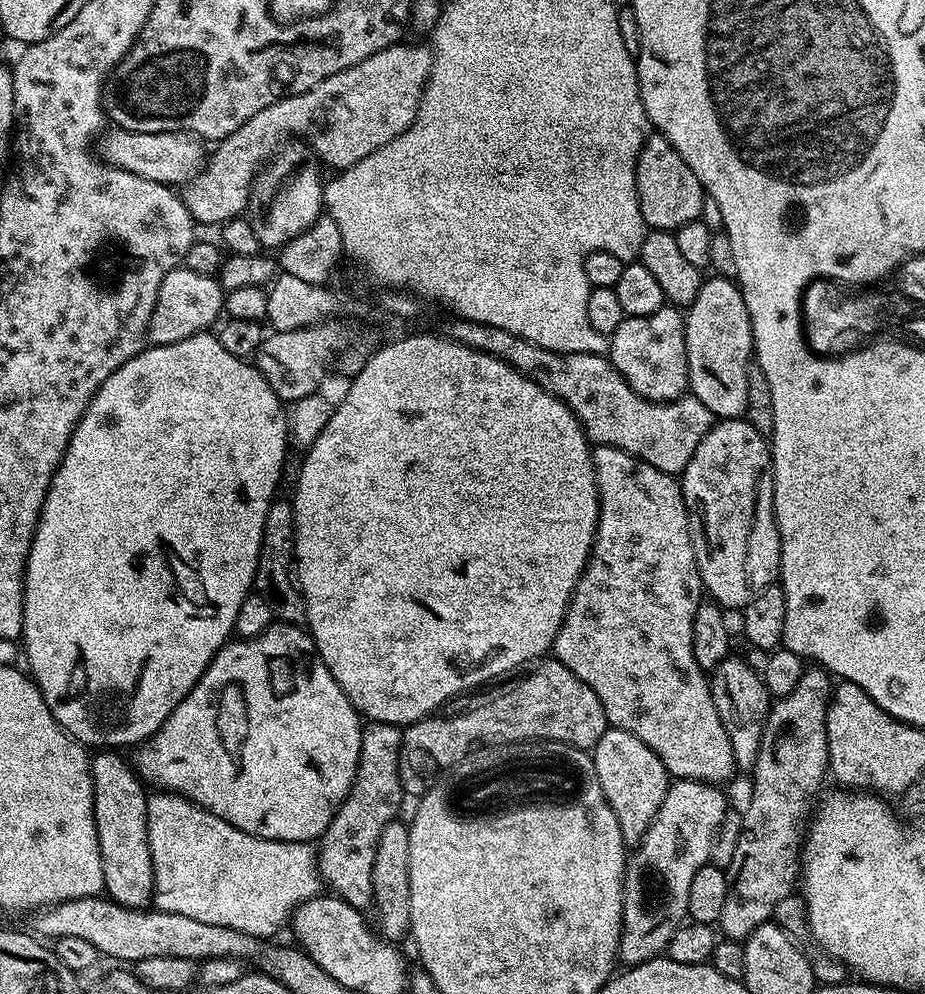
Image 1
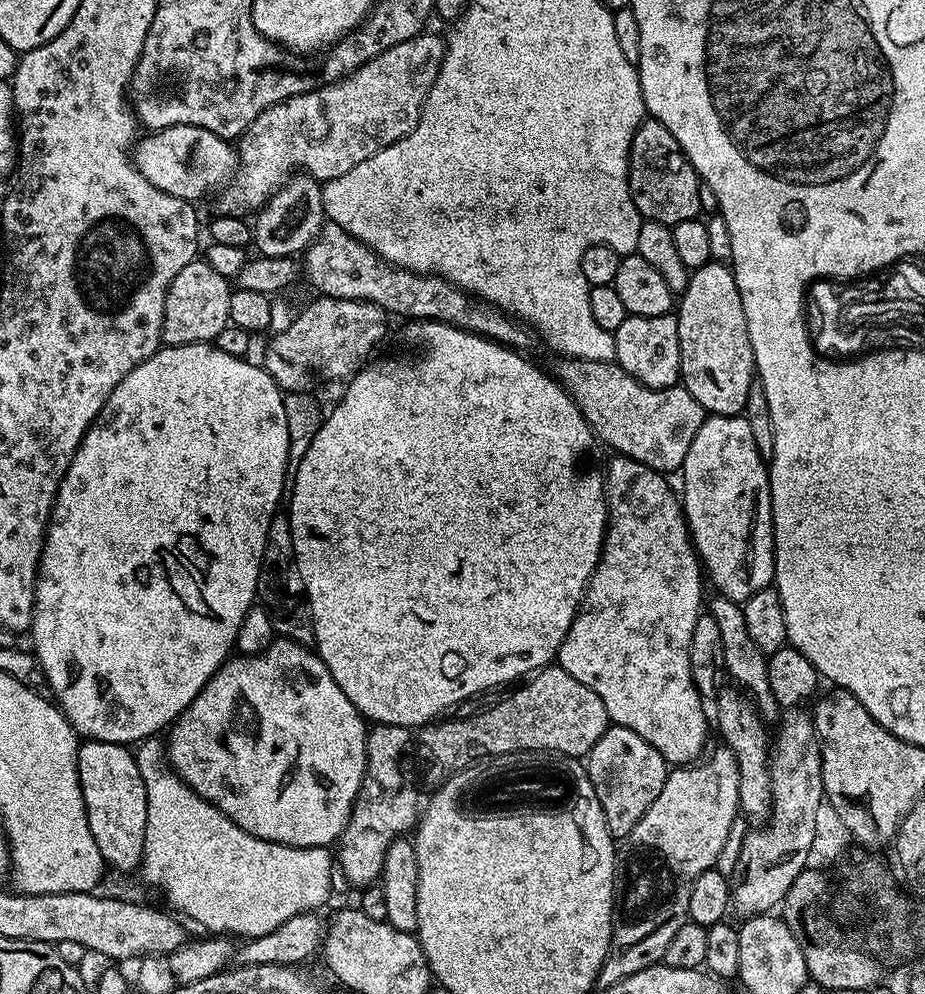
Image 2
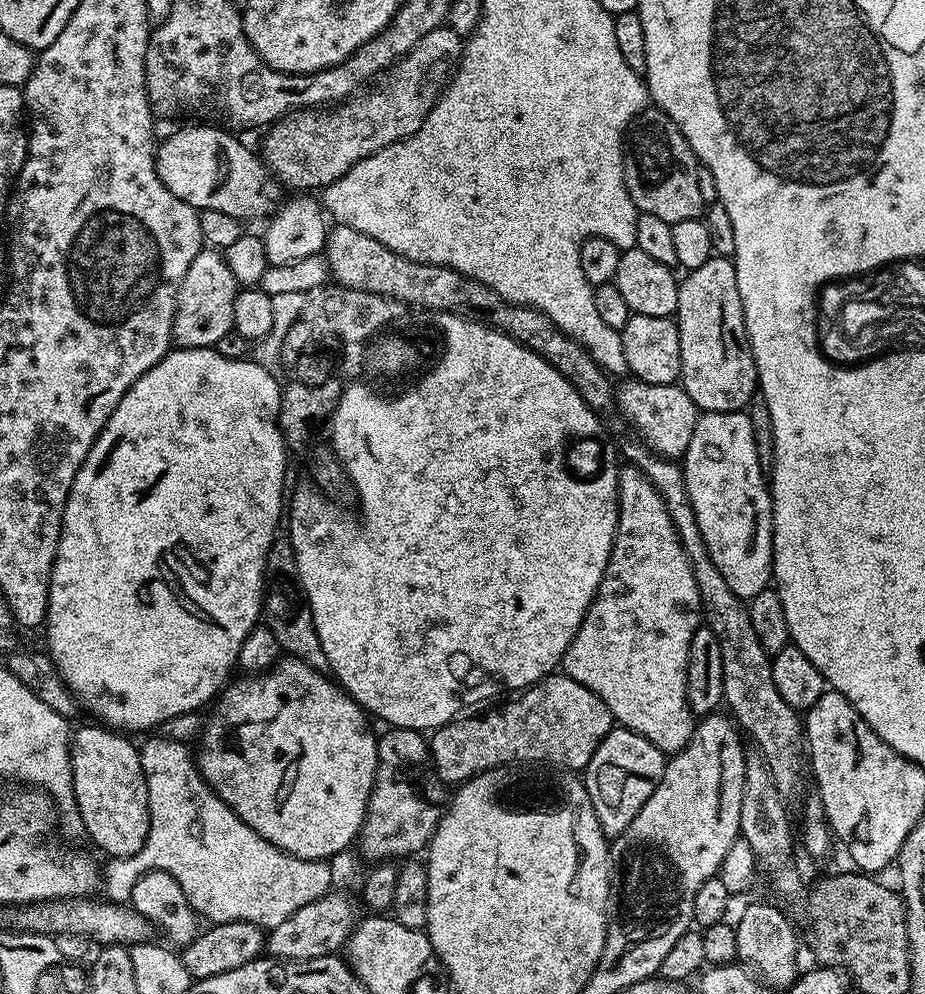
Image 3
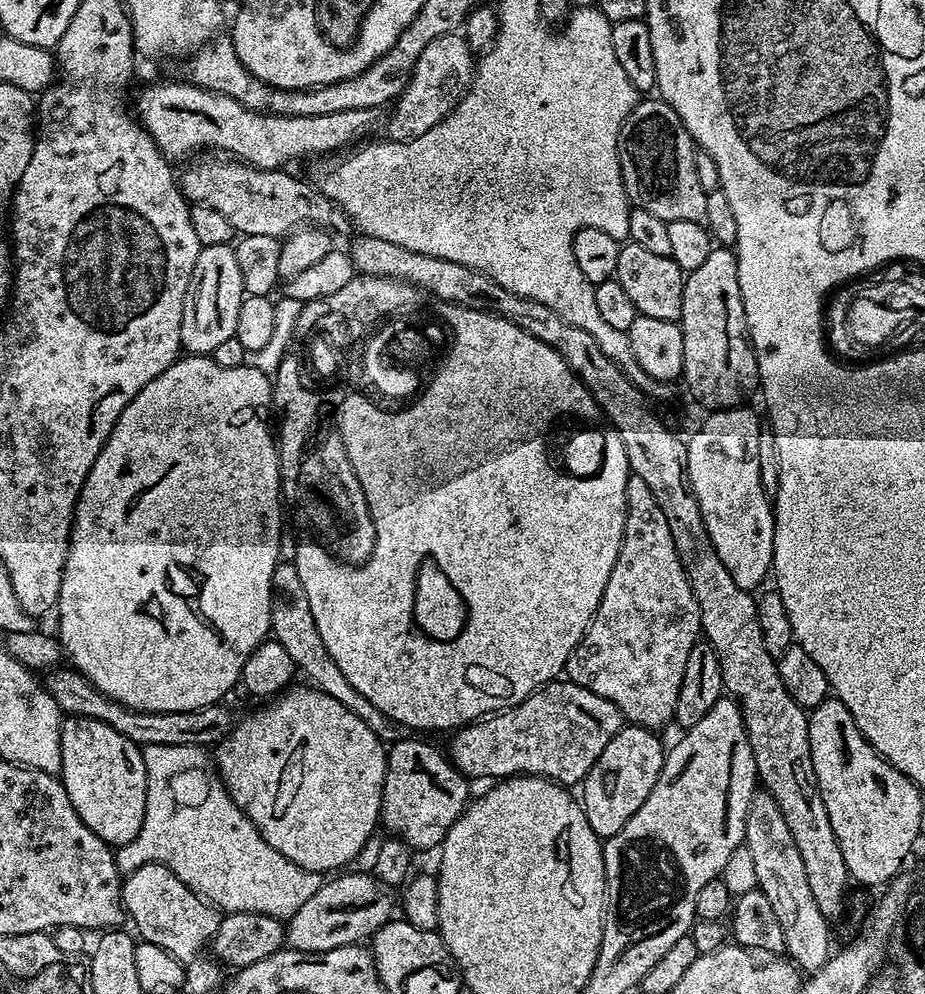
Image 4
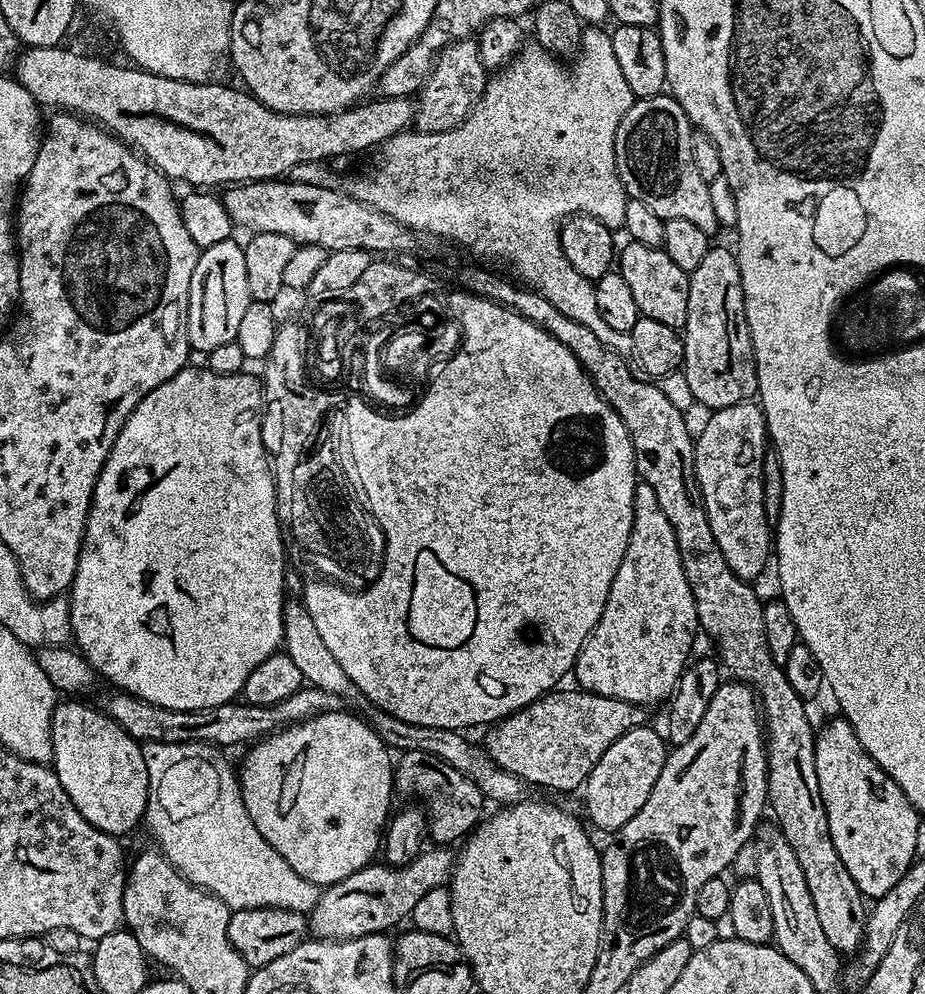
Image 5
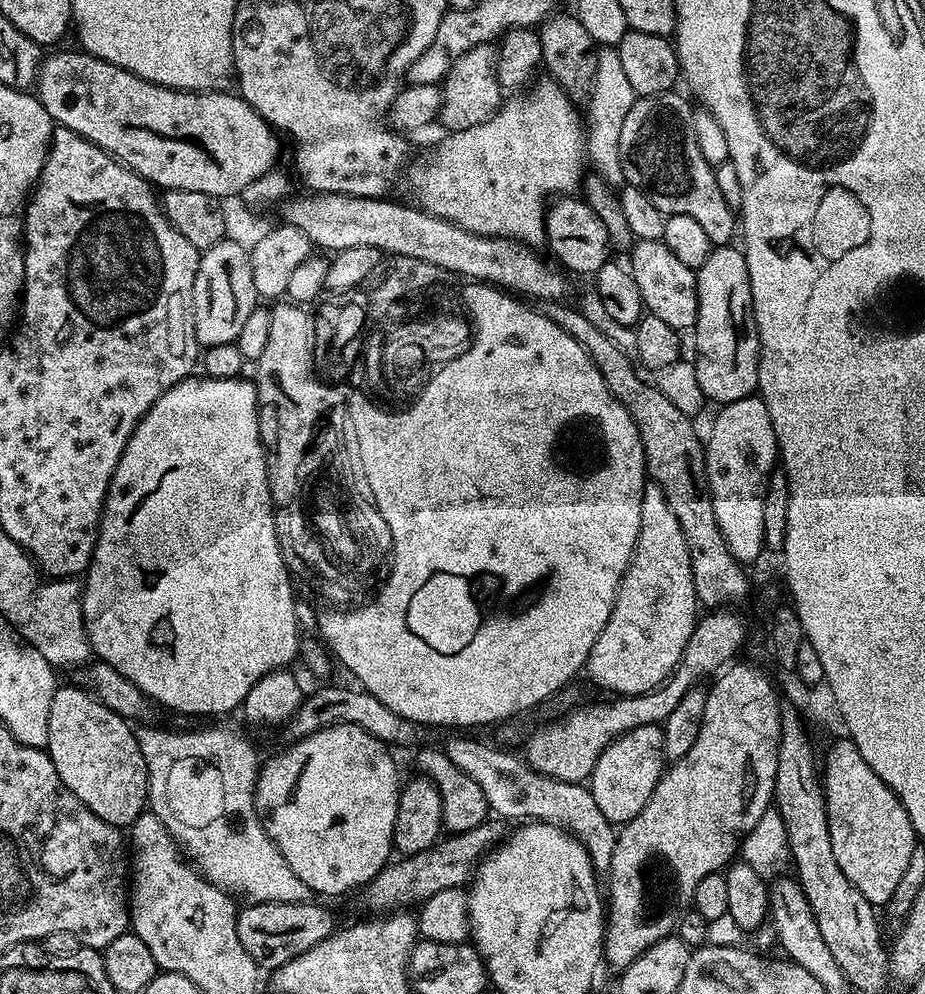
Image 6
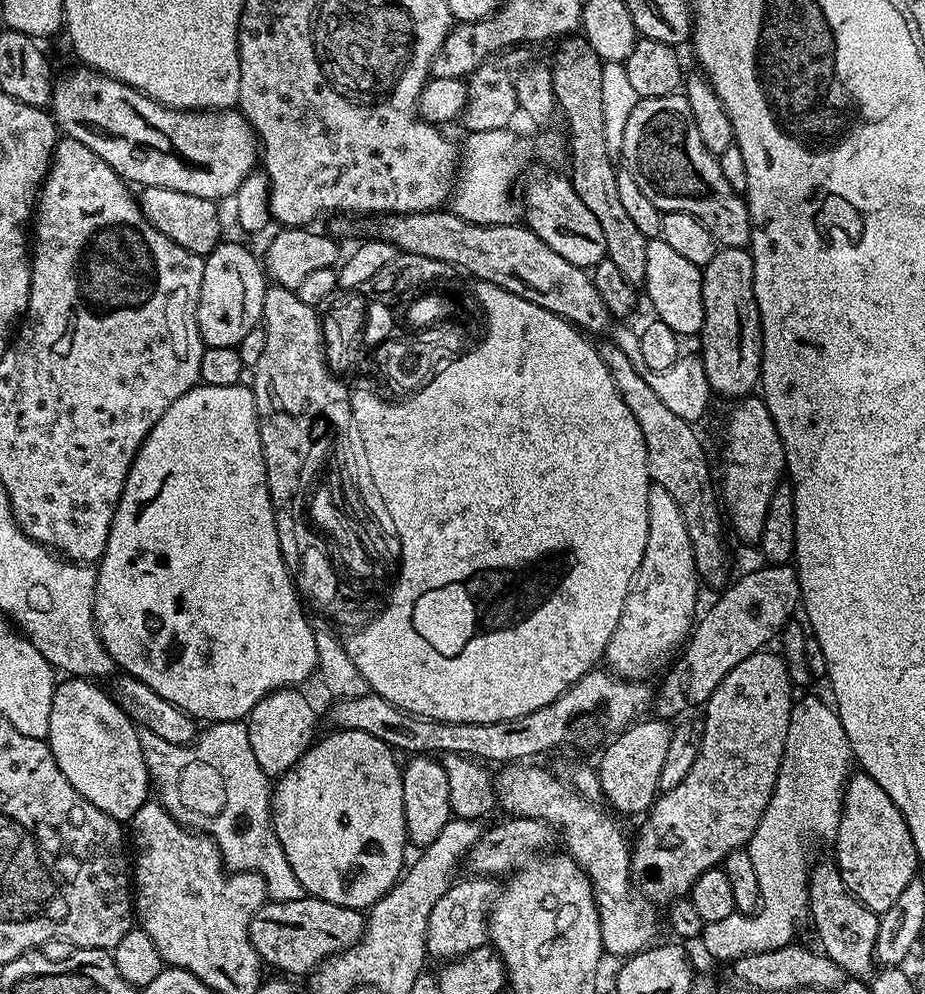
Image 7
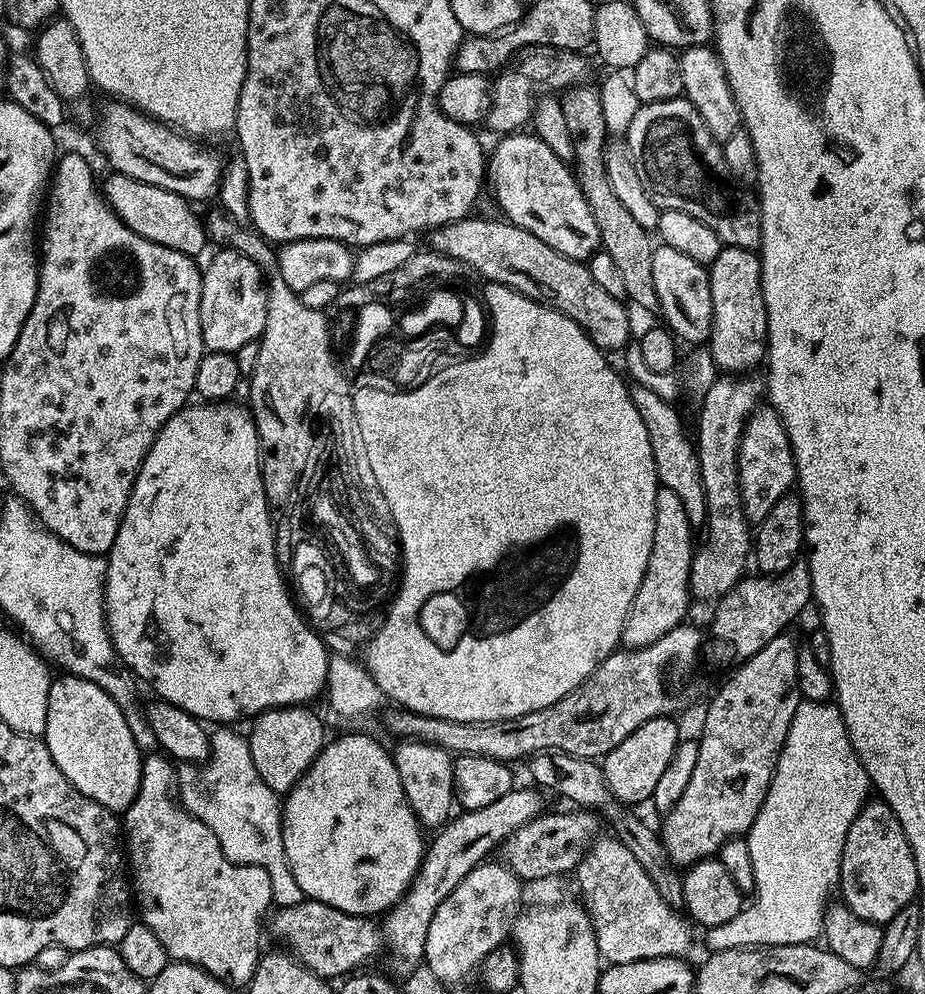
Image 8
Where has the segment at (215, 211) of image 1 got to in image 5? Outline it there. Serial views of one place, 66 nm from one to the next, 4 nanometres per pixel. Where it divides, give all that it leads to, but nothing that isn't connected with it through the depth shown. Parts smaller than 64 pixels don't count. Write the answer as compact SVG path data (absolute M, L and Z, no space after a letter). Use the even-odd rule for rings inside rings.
M475 39L459 40L443 48L436 57L436 65L432 67L427 82L418 93L415 127L422 132L445 132L461 124L484 93L488 78L489 73L479 56L479 46Z

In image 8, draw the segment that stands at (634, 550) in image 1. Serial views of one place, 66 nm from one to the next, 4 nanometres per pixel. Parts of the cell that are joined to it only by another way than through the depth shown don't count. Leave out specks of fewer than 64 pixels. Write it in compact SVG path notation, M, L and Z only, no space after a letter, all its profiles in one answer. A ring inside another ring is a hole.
M663 486L657 487L654 502L654 546L650 546L650 562L646 562L646 574L642 578L642 586L638 586L638 594L634 598L632 608L628 611L628 620L624 623L622 644L625 649L650 646L658 642L662 634L685 623L687 616L684 615L688 612L688 600L693 599L692 589L688 586L694 551L692 532L694 532L694 525L686 518L686 506L682 506L682 498L678 498L674 490Z

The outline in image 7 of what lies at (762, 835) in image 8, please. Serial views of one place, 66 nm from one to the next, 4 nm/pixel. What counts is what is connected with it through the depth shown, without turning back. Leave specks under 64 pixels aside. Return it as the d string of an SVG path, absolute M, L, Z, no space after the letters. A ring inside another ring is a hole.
M804 696L793 703L780 773L770 802L754 830L752 839L746 845L750 862L754 862L754 871L758 874L760 907L751 914L734 914L730 918L722 918L722 922L705 924L698 940L699 943L704 943L705 950L716 960L735 962L741 956L778 950L793 943L795 936L792 935L796 932L796 923L808 916L808 840L817 836L820 840L831 841L835 837L840 811L844 805L844 786L854 768L852 747L846 738L846 730L842 730L842 722L835 707L825 700L819 700L816 696Z

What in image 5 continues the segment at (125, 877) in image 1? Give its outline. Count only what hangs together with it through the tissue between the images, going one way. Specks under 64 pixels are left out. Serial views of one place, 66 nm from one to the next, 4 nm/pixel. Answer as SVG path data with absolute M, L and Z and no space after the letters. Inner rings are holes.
M68 698L57 703L52 712L52 762L58 782L62 782L62 790L70 794L70 802L98 830L117 838L124 838L127 832L141 827L144 811L148 805L148 775L144 761L144 749L141 741L130 738L118 722L114 722L106 713L91 703L83 704L83 699Z

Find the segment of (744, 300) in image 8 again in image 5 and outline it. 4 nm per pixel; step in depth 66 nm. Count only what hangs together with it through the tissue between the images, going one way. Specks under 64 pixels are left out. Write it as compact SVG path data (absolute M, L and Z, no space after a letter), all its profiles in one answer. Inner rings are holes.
M709 247L706 258L702 258L702 263L688 277L690 303L686 306L686 326L682 330L684 337L682 371L695 403L705 404L708 410L734 406L744 400L752 400L757 395L758 374L750 330L746 322L740 262L737 253L731 247L728 248Z

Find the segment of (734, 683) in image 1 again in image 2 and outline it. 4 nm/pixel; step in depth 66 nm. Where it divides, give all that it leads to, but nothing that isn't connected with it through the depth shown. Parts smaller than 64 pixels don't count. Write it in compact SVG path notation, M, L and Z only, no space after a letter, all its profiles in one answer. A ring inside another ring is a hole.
M735 686L721 687L714 697L717 716L714 716L714 724L720 727L720 736L725 747L734 754L738 762L738 798L740 799L740 812L748 815L752 822L762 822L772 813L772 783L770 782L770 770L768 769L768 758L770 755L770 732L766 727L766 721L756 710L756 705L741 689Z

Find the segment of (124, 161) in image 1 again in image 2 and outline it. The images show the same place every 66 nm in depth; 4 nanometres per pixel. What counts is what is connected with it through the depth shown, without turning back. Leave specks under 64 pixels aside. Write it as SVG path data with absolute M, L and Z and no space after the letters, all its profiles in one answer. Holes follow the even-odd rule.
M170 126L157 128L147 133L148 137L137 139L134 145L134 163L138 171L150 182L150 186L158 186L166 194L174 198L182 198L189 202L197 202L203 196L211 197L219 193L228 181L236 175L238 152L229 141L218 134L206 130L202 126Z

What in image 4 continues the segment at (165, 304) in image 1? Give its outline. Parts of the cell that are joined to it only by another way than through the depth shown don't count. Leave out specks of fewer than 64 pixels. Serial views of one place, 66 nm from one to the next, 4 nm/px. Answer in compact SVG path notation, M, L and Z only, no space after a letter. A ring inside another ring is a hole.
M232 244L201 247L190 286L184 295L180 347L188 354L211 354L214 346L236 335L238 310L245 298L242 272Z

